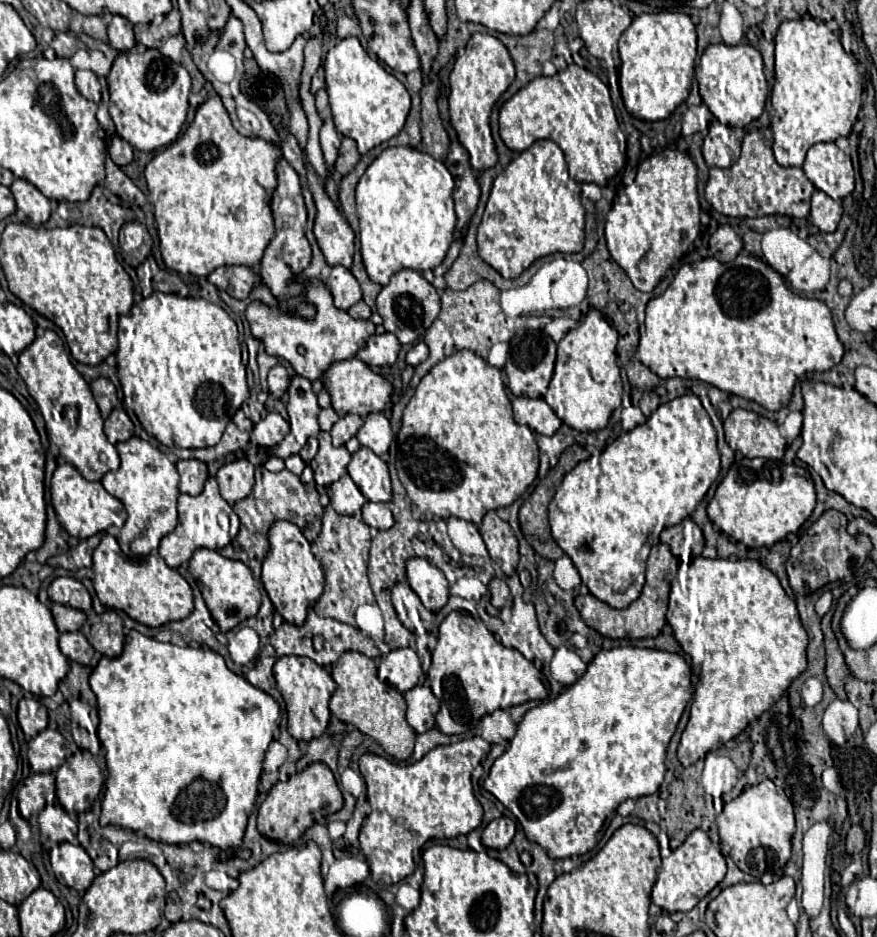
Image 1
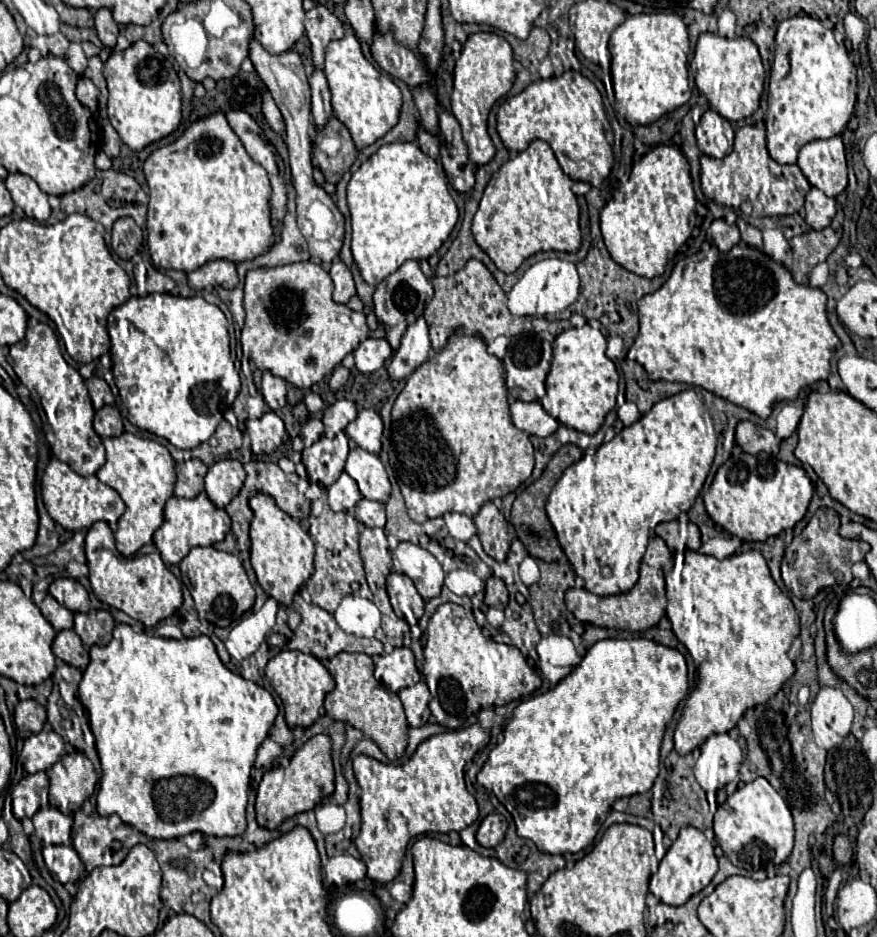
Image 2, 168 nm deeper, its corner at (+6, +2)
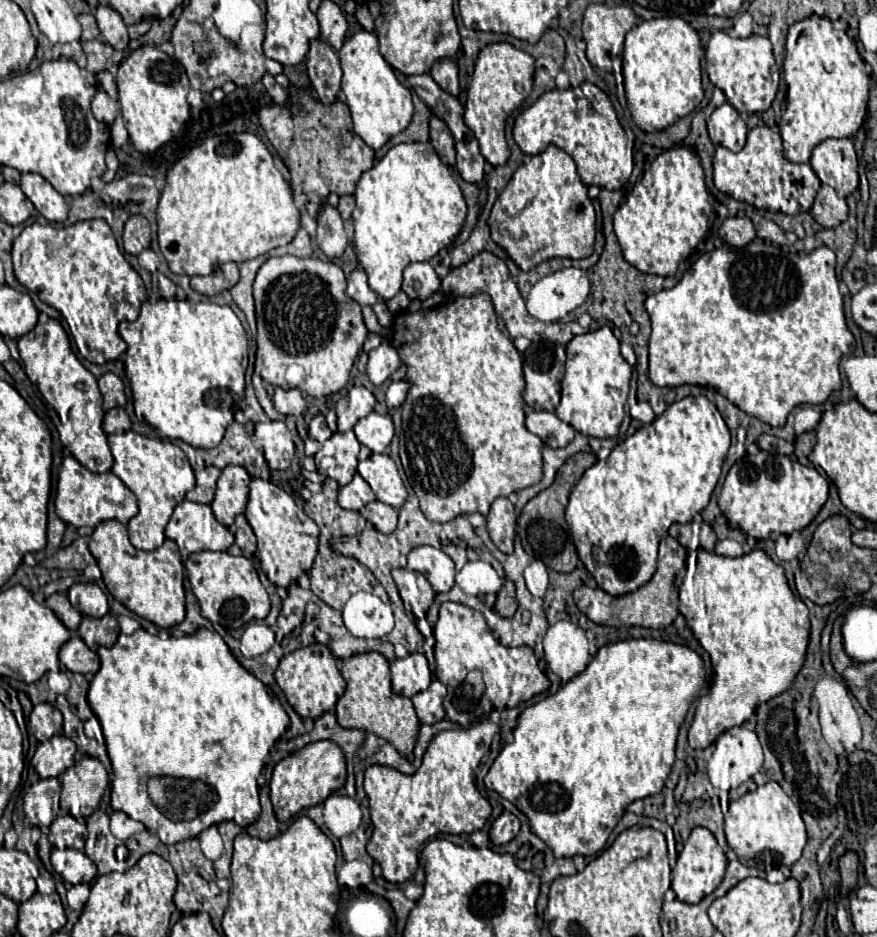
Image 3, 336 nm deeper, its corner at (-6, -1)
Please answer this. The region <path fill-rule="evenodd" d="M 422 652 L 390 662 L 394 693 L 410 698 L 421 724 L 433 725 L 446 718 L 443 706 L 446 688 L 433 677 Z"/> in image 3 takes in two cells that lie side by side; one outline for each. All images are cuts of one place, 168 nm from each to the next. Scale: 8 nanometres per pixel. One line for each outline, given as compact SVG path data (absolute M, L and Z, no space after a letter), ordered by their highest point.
M422 652L411 653L407 657L390 662L391 681L394 693L402 697L413 697L430 687L433 672Z
M433 677L430 687L410 697L421 724L433 725L446 718L443 706L446 688Z

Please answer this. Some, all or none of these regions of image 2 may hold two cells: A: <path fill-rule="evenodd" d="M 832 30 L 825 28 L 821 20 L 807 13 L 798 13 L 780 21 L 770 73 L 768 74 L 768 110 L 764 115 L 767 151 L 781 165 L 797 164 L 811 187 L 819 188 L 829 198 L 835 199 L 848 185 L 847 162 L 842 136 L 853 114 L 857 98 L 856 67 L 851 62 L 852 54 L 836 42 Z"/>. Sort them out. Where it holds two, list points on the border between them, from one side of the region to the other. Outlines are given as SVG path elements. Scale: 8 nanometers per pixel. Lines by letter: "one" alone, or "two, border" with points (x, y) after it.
A: two, border (840, 135), (813, 139), (805, 143), (798, 150), (796, 162)

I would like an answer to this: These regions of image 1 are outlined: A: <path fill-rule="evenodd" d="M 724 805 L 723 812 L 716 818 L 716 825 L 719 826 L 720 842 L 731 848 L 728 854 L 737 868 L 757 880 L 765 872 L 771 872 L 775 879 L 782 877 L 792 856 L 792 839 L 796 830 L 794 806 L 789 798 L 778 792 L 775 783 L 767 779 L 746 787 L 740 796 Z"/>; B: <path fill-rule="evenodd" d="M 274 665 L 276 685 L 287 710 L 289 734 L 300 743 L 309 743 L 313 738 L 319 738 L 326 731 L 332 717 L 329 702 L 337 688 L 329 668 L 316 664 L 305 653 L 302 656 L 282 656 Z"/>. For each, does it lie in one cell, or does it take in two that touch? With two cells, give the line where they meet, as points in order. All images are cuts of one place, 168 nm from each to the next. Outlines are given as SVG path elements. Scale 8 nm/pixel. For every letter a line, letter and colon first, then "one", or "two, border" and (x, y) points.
A: one
B: one

